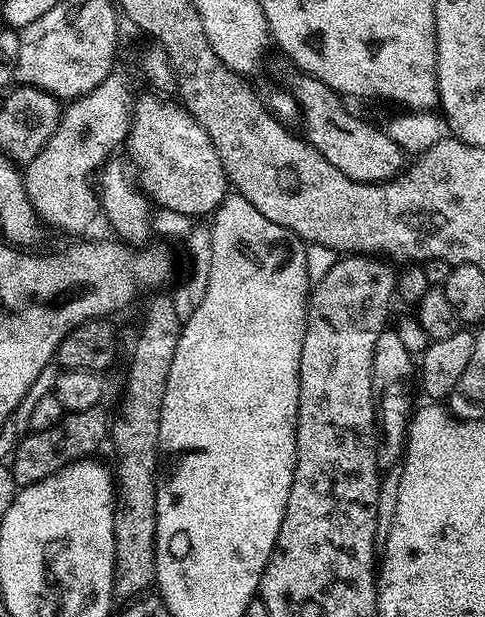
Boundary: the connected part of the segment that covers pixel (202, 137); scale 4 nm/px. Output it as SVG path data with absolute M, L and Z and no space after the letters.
M148 94L143 100L144 97L135 105L132 114L130 145L132 144L133 158L144 171L143 183L146 185L147 195L166 210L176 210L193 218L207 217L219 208L230 192L228 175L218 158L218 150L214 150L214 142L210 142L210 134L206 134L204 127L179 103L169 102L152 94Z

